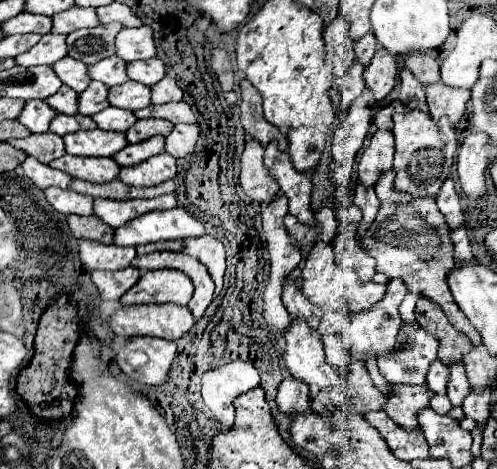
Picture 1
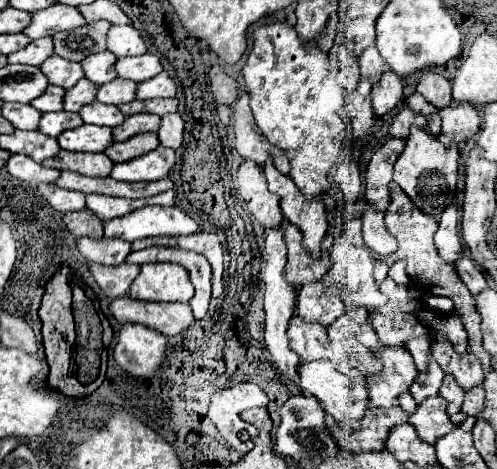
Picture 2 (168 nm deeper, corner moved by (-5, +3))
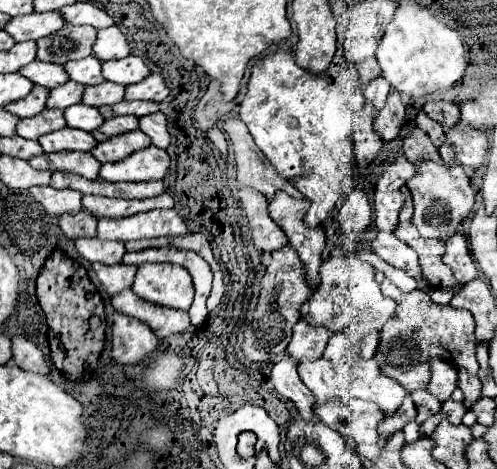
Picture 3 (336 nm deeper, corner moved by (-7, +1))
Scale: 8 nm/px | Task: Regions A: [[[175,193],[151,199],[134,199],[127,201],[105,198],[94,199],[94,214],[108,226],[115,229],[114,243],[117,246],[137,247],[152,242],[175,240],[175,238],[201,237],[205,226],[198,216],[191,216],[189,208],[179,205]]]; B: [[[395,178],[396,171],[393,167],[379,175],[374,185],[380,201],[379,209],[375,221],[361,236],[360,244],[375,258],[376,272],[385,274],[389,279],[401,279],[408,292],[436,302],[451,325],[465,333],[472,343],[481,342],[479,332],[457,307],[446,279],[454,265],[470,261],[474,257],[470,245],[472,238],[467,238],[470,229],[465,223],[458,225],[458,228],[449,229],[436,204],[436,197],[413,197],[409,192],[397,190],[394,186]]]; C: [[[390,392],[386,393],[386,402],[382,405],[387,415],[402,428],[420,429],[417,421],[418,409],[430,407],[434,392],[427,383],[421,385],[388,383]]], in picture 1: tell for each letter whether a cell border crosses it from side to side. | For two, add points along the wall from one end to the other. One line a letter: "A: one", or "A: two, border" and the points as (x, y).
A: two, border (179, 205), (168, 209), (154, 209), (131, 219), (115, 229)
B: two, border (452, 229), (450, 232), (453, 244), (452, 255), (458, 262)
C: one

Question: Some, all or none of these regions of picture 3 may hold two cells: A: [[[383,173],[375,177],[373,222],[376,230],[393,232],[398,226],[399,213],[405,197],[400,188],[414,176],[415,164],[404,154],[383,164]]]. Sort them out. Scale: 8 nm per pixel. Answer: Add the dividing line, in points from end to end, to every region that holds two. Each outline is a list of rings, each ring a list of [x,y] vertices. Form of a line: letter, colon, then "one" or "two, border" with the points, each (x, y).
A: one

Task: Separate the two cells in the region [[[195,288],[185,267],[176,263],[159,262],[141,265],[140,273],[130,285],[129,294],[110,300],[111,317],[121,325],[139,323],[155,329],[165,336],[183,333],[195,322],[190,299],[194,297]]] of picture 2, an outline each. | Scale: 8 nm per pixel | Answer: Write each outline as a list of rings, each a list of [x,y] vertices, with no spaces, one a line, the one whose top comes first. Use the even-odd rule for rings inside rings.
[[[169,262],[141,265],[129,290],[130,297],[148,302],[189,303],[194,294],[187,269]]]
[[[129,294],[110,300],[111,317],[121,325],[139,323],[165,336],[183,333],[195,322],[189,303],[148,302],[134,299]]]

